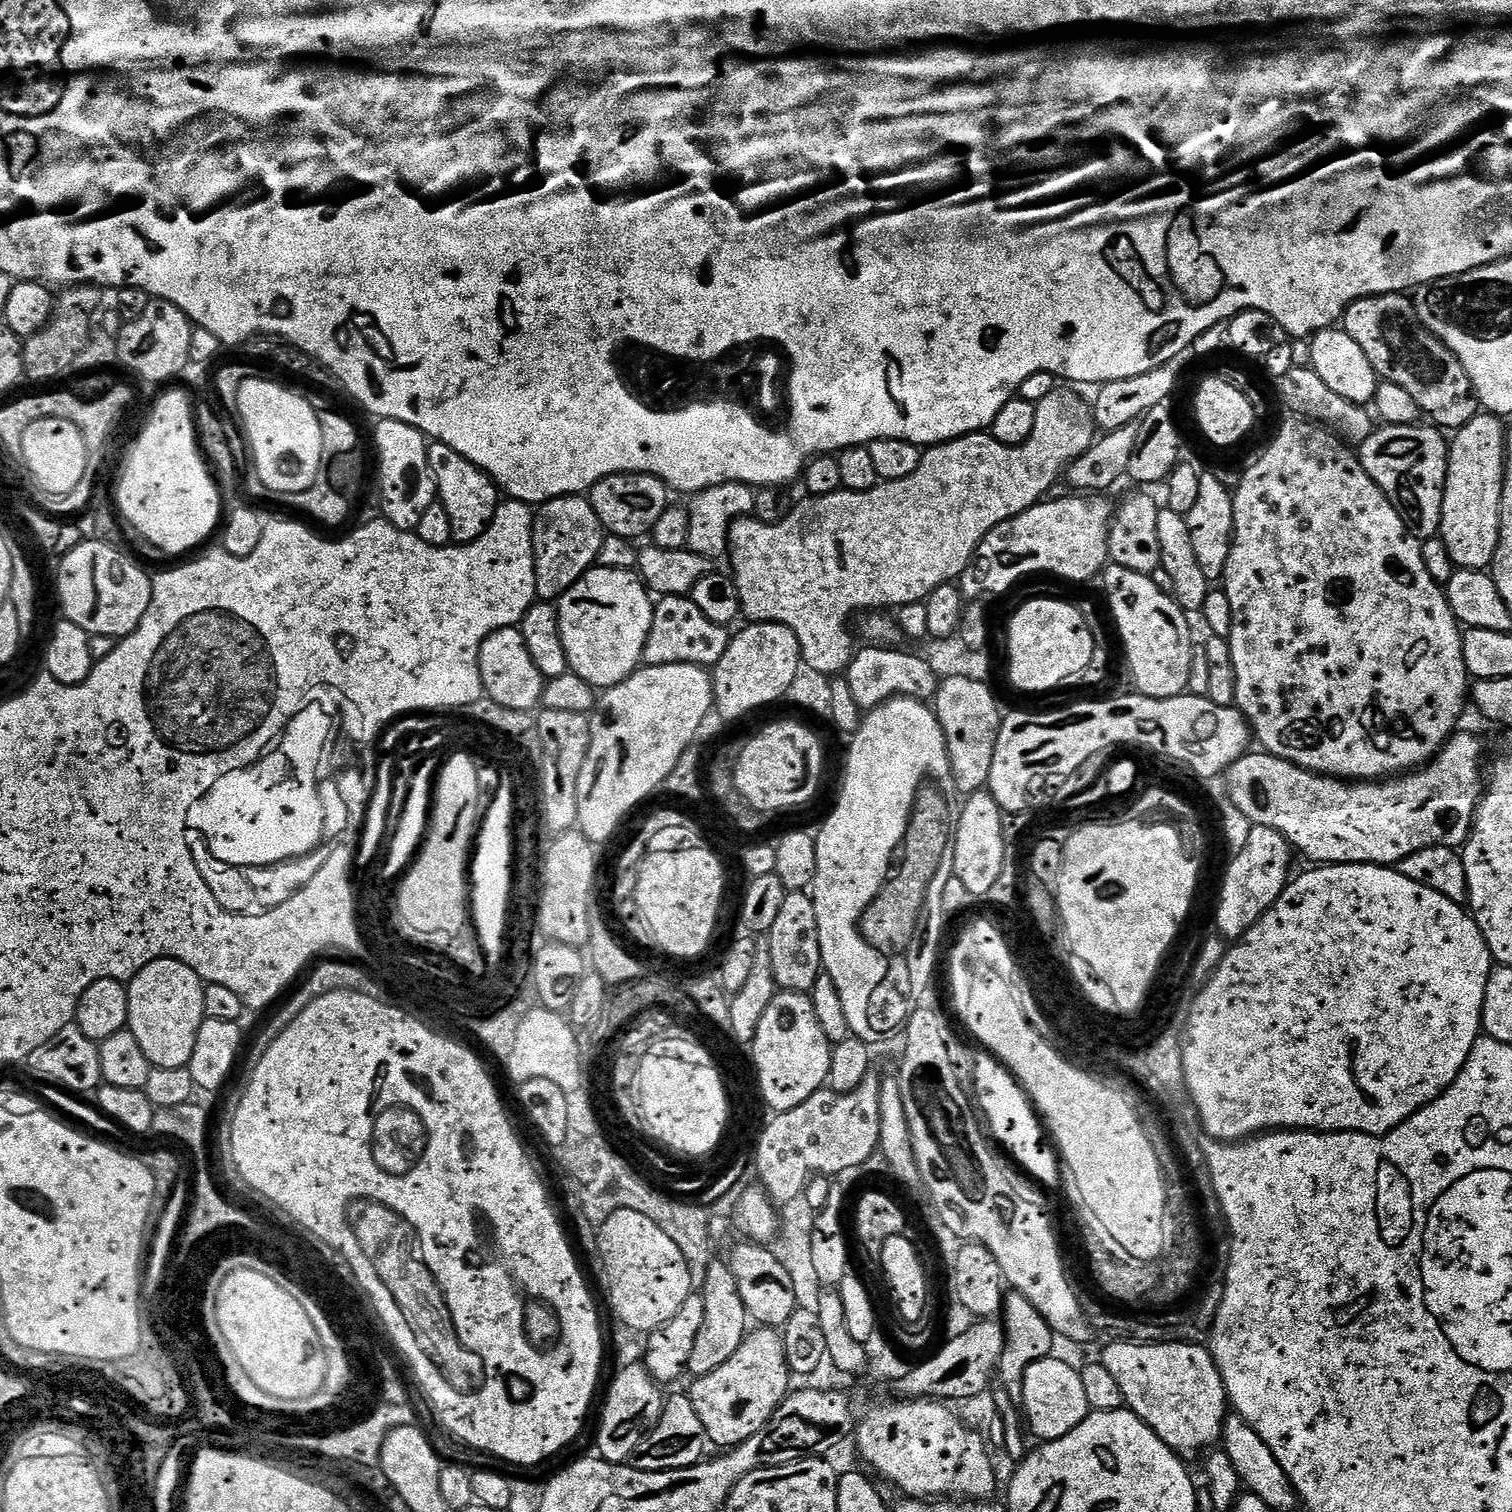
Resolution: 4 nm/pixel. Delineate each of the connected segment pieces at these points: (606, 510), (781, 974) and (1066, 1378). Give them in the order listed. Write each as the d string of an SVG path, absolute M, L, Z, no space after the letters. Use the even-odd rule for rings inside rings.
M623 472L610 478L602 478L590 490L590 499L594 506L594 514L602 522L605 533L621 536L633 542L639 541L639 536L646 537L653 531L662 514L670 507L670 489L660 479L641 472Z
M807 891L785 892L778 918L766 934L766 943L770 950L770 966L774 966L774 978L777 989L786 992L811 993L814 982L822 975L822 950L818 942L818 914L814 914L814 902Z
M1056 1359L1034 1362L1034 1366L1030 1366L1024 1375L1022 1416L1027 1431L1032 1431L1040 1442L1057 1440L1070 1434L1070 1430L1077 1428L1090 1411L1086 1402L1086 1386L1082 1386L1080 1372L1072 1369L1066 1361Z

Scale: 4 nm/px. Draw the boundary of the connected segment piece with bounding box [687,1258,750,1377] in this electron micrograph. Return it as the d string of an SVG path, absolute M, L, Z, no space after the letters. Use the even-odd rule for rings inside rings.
M713 1259L712 1265L706 1270L706 1278L698 1294L702 1298L704 1325L702 1330L698 1330L698 1338L694 1338L694 1350L690 1350L687 1371L692 1372L693 1377L705 1376L710 1374L710 1370L718 1370L718 1366L722 1366L722 1362L730 1359L734 1350L742 1346L750 1331L750 1317L742 1302L742 1294L738 1294L736 1289L736 1276L723 1259Z

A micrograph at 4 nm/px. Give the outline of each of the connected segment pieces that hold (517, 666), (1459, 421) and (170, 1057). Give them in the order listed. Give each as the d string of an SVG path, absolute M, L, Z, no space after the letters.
M519 627L503 628L486 638L480 647L480 673L484 683L486 696L502 706L510 706L510 710L533 711L540 704L540 699L544 693L546 678L534 666L534 658L530 658L530 650L526 650L526 638L522 638Z
M1395 292L1385 296L1371 296L1365 300L1356 300L1344 311L1342 327L1358 346L1362 346L1366 358L1370 358L1370 366L1374 366L1377 377L1381 381L1402 386L1418 402L1421 413L1428 416L1433 425L1441 430L1455 430L1466 426L1470 418L1481 411L1480 400L1470 382L1470 374L1462 366L1460 359L1442 341L1434 338L1420 325L1416 319L1416 305L1413 297Z
M177 960L150 962L134 979L127 981L127 1031L138 1038L138 1046L146 1050L153 1068L186 1068L192 1057L198 1030L204 1015L204 986L199 974Z

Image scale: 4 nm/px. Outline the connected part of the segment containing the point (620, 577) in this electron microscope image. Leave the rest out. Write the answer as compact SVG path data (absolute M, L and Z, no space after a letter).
M592 567L558 601L569 669L597 690L623 682L641 667L653 607L653 597L635 571Z

